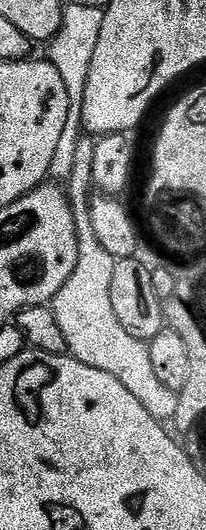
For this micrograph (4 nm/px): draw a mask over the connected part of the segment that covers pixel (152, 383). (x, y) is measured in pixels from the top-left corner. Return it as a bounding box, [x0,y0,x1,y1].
[51,133,178,423]

